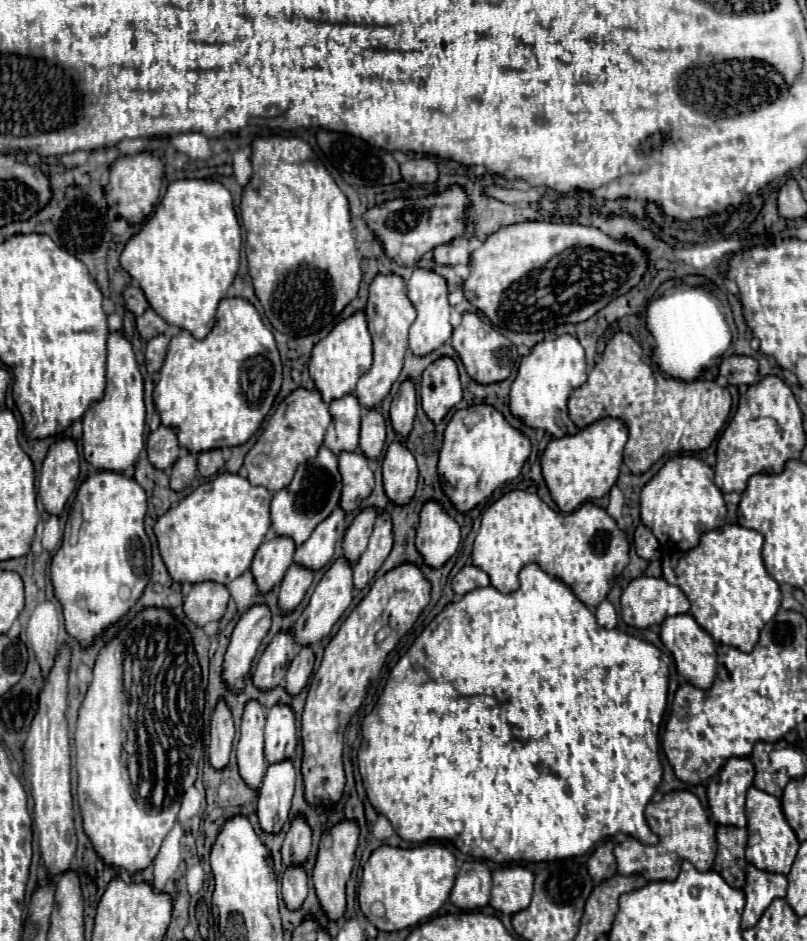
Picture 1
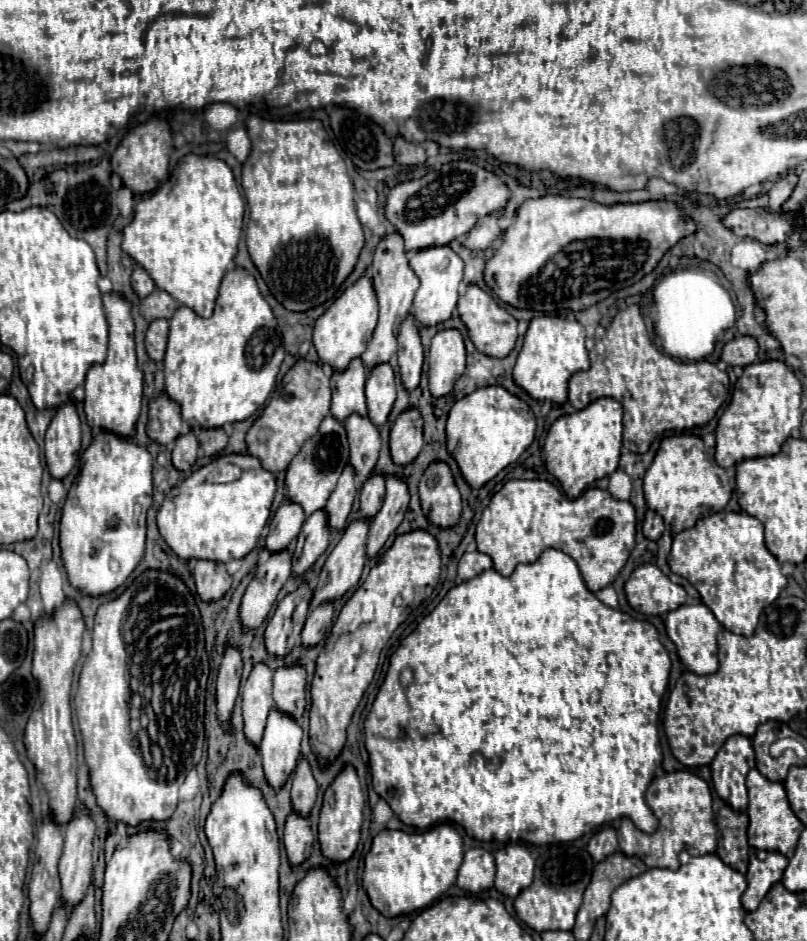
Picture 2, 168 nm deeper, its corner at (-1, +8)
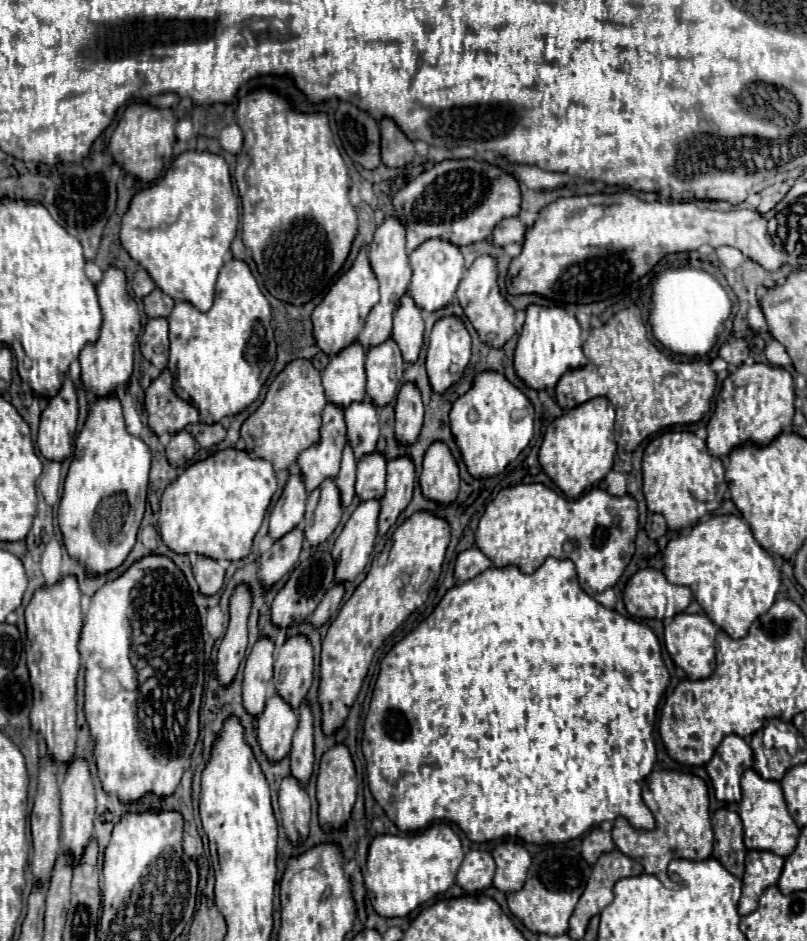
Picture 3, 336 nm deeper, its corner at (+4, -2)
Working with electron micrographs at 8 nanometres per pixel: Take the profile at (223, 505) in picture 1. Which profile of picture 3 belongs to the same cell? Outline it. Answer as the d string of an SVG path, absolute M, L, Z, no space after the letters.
M221 450L189 466L161 498L159 534L175 554L201 554L213 560L243 560L277 490L273 466L241 450Z

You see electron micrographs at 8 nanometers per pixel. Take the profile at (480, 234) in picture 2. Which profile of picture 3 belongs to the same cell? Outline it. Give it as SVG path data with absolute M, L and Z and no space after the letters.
M517 216L513 218L507 218L507 220L501 220L491 236L487 238L489 242L493 242L495 246L507 246L507 244L513 244L513 242L523 242L523 234L525 234L525 226L517 220Z

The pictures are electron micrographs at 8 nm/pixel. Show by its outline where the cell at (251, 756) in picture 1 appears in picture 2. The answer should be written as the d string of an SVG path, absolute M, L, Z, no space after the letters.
M258 662L242 690L242 710L244 710L244 734L246 738L258 746L260 738L264 734L266 718L270 708L274 706L272 700L272 668L264 662Z

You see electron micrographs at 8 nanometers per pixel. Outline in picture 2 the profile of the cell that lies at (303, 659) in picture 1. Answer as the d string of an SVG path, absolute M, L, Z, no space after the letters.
M324 602L312 608L302 630L302 644L304 646L318 644L326 634L326 626L332 624L332 618L334 618L334 602Z

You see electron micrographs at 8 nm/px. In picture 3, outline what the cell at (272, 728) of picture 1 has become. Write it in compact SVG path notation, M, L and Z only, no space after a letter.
M295 636L287 640L275 660L273 692L297 710L313 682L313 648L307 638Z

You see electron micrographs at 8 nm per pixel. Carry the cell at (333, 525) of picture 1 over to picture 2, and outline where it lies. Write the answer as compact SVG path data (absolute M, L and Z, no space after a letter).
M346 464L342 470L342 476L338 480L338 486L332 492L332 496L328 498L328 504L324 508L328 514L328 522L334 530L342 530L346 526L346 520L348 520L348 514L352 510L352 502L356 496L354 480L356 480L354 468L352 468L352 464Z

